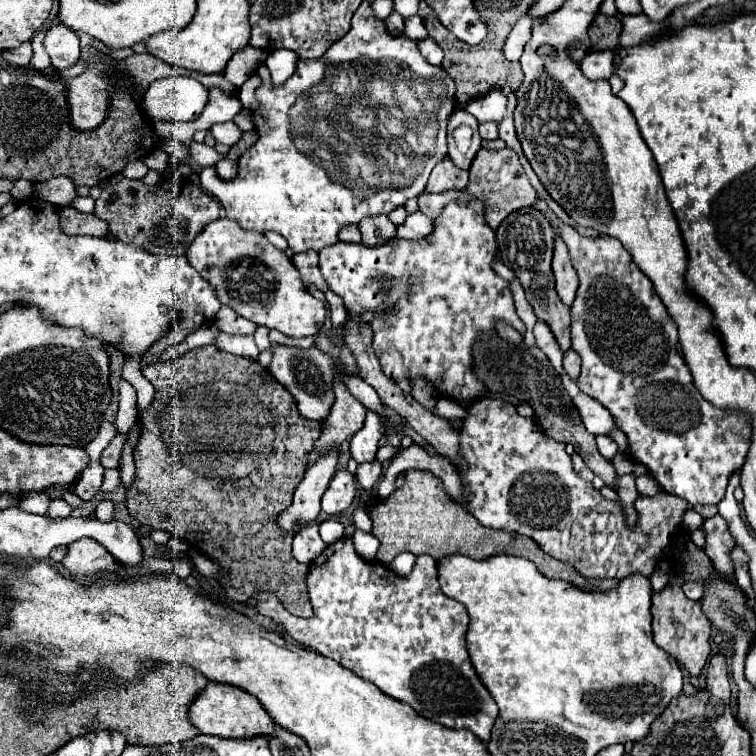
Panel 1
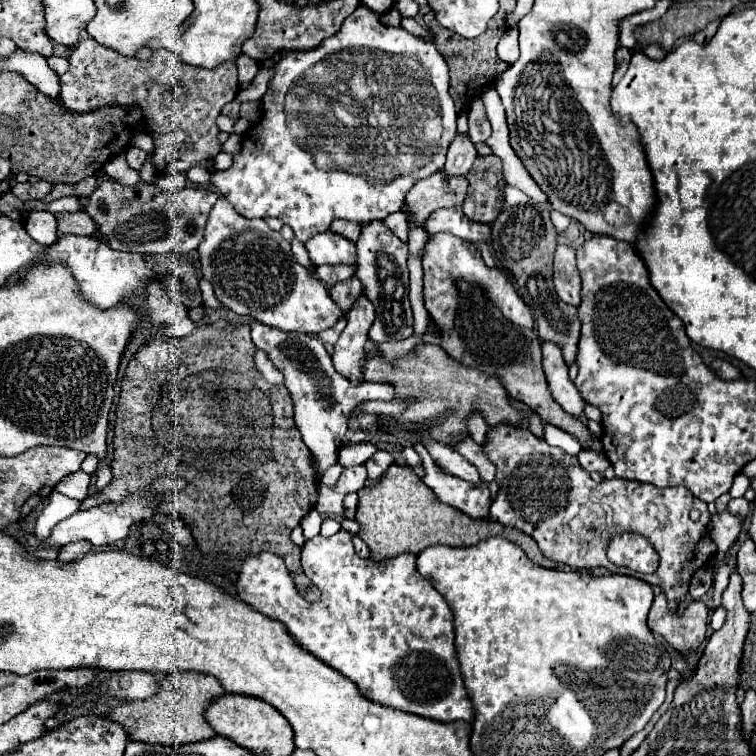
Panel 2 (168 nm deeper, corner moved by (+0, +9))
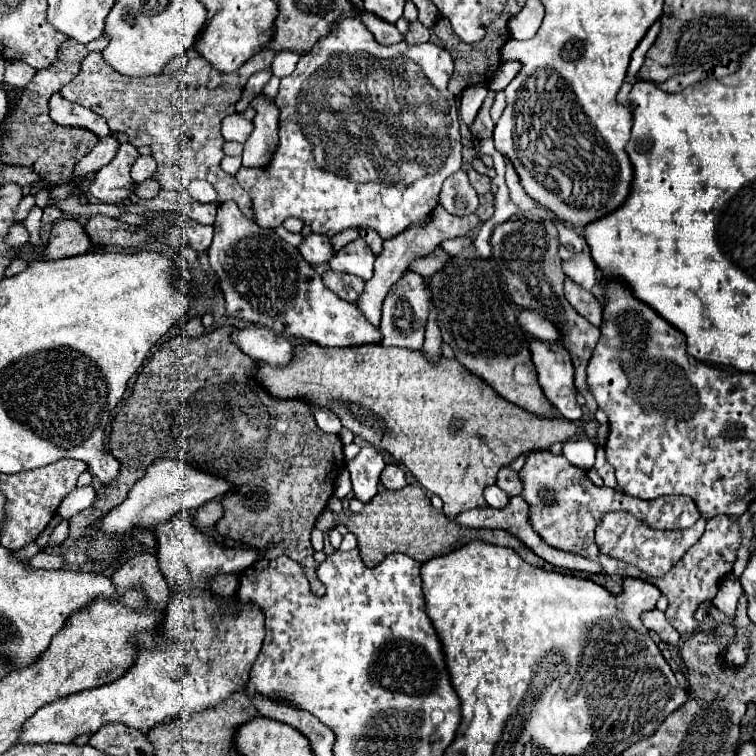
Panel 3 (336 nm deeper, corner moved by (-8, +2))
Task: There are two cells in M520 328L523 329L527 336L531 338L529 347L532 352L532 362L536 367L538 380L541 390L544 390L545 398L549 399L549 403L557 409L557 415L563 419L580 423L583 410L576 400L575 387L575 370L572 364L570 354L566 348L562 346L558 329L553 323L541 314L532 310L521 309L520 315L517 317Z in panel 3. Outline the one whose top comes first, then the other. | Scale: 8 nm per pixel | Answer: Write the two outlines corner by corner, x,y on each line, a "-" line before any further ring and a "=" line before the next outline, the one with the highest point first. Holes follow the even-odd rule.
521,309
517,320
520,328
533,340
549,342
560,340
560,335
555,325
549,323
547,319
535,311
=
531,339
529,347
532,352
532,362
536,367
541,390
545,398
557,409
557,415
563,419
580,423
583,410
576,400
575,370
570,354
559,341
539,341

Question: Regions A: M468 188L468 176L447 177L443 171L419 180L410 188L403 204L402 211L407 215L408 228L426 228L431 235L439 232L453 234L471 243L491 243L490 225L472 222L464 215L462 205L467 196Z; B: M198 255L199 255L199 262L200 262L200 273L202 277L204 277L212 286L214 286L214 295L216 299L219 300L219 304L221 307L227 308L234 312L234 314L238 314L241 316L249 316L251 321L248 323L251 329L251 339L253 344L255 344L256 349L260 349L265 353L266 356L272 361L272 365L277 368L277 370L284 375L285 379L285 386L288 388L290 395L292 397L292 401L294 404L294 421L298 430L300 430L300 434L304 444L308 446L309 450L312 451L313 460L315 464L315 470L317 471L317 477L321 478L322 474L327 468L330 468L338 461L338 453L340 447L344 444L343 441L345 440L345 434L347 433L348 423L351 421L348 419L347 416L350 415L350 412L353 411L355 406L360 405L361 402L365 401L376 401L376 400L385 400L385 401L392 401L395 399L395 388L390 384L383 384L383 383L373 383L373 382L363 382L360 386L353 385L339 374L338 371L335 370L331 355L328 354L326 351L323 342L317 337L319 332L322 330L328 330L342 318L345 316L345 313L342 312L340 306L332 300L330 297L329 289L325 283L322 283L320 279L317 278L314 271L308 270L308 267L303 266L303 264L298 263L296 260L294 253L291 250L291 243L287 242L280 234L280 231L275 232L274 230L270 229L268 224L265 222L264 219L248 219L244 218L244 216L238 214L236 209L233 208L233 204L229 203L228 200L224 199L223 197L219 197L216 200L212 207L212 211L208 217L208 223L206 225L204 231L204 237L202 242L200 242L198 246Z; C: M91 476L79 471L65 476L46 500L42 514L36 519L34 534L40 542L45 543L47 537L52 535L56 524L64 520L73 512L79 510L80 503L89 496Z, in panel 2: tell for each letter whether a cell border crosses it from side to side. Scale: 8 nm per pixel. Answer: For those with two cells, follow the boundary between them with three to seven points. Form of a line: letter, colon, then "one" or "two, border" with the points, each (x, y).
A: two, border (461, 207), (445, 207), (437, 210), (426, 221), (426, 227)
B: two, border (251, 320), (260, 321), (283, 331), (303, 332), (316, 336)
C: two, border (54, 491), (63, 493), (81, 502)

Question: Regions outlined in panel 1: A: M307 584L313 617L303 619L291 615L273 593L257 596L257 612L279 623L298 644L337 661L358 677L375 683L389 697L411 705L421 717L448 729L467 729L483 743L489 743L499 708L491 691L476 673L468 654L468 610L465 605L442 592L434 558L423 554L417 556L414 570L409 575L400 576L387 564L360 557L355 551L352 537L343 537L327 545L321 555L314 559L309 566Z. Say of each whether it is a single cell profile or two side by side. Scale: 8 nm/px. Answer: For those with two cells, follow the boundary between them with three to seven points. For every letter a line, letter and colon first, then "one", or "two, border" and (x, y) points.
A: one

